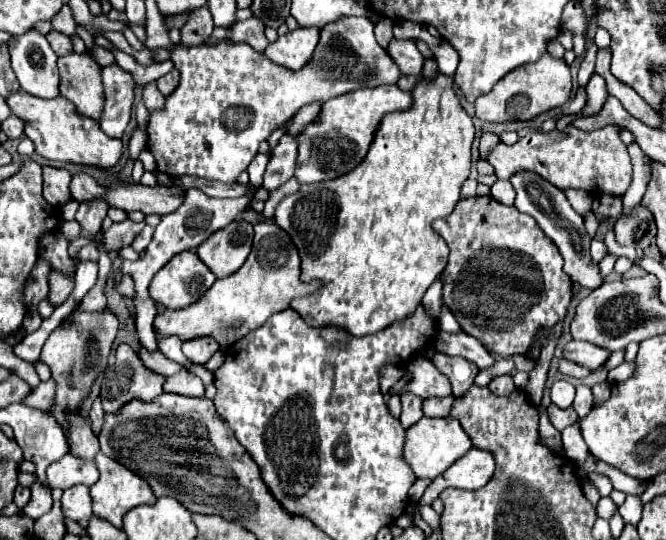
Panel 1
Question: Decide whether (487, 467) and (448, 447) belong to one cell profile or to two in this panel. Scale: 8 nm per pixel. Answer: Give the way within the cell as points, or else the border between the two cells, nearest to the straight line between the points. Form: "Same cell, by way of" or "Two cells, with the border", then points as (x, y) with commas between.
Two cells, with the border (432, 482), (439, 475), (442, 475), (443, 471), (446, 471), (457, 459), (463, 458), (463, 455), (466, 455), (473, 447)

